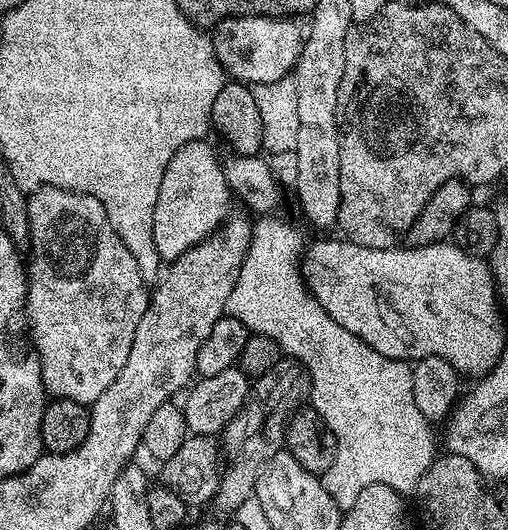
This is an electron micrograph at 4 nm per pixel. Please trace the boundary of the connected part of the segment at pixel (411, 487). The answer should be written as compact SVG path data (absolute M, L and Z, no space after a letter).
M263 216L259 221L256 219L251 230L251 248L227 299L226 315L241 321L248 333L273 338L280 353L299 361L307 369L307 376L311 380L310 407L319 415L322 427L335 435L335 461L329 470L321 473L321 479L339 509L354 506L357 494L361 494L365 486L374 484L389 486L400 494L414 493L417 482L421 482L421 474L425 474L425 470L429 470L435 461L437 449L435 436L431 433L432 421L425 419L421 410L417 410L417 401L413 398L412 365L405 360L377 354L373 346L349 334L345 326L333 322L333 318L316 302L303 282L301 251L304 246L305 240L299 237L298 230L289 221L279 216Z

